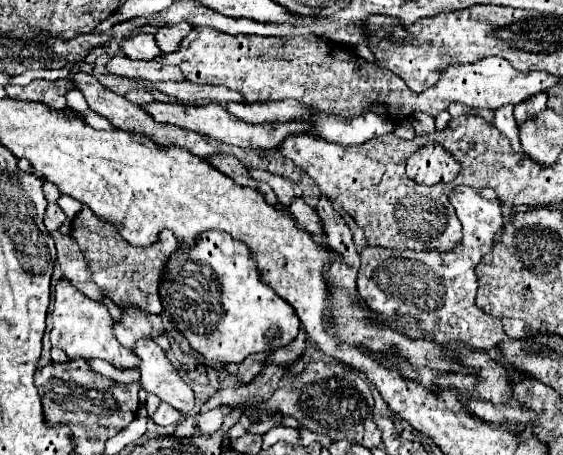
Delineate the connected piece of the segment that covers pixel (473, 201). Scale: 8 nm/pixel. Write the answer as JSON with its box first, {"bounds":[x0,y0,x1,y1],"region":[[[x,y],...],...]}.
{"bounds":[357,186,503,348],"region":[[[457,186],[449,192],[449,204],[455,208],[463,224],[461,242],[447,252],[441,250],[391,250],[379,246],[365,246],[361,252],[361,268],[357,276],[357,290],[361,298],[387,318],[411,314],[423,322],[423,338],[435,342],[463,340],[475,348],[497,346],[503,338],[499,320],[487,316],[475,304],[477,274],[475,266],[491,252],[493,234],[501,228],[501,206],[491,188]]]}

